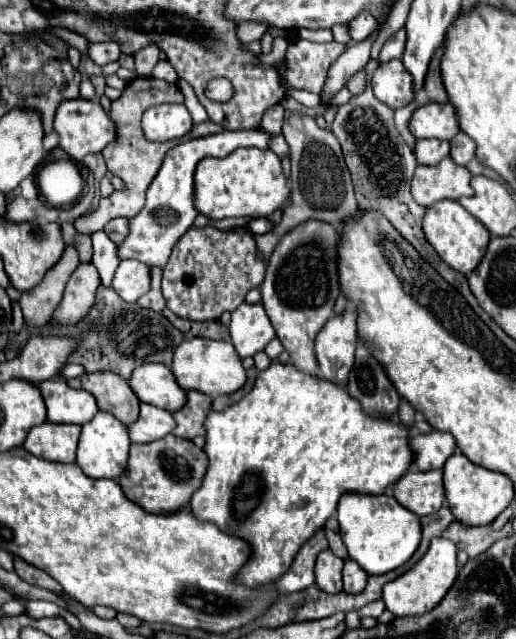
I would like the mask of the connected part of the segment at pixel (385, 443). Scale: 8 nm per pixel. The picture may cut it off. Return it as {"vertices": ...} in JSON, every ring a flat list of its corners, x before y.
{"vertices":[[274,361,268,369,260,371,252,391,246,397,242,397,238,403,234,403,232,407,228,407,228,409,224,409,220,413,212,411,208,415,208,419,206,419,206,431,208,433,206,433,206,447,204,447,204,451,208,455,208,471,206,471,202,487,190,499,190,513,194,513,194,517,198,521,210,521,210,523,218,525,220,531,230,533,234,537,240,537,240,539,244,539,250,545,250,559,248,559,248,563,236,575,236,579,242,585,250,587,250,589,274,583,280,575,284,575,290,569,292,559,298,553,298,549,306,543,306,539,310,539,336,513,336,505,338,505,338,501,340,501,340,497,344,493,366,493,366,495,384,493,384,489,388,485,396,483,408,471,408,467,412,465,410,463,412,461,412,451,408,447,408,429,404,425,392,423,388,419,376,419,376,417,372,419,372,417,368,417,362,411,362,407,358,405,358,401,348,395,346,387,330,383,326,379,306,377,294,365,290,365,290,363,284,365,280,361]]}

